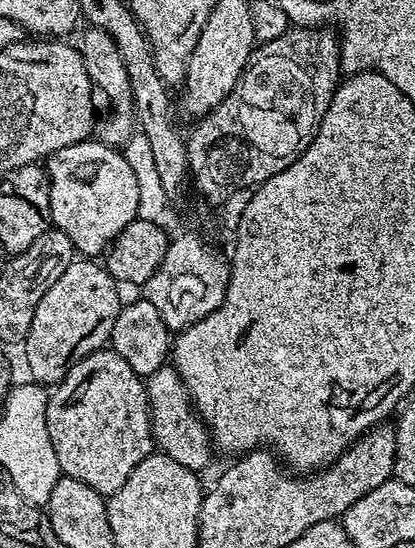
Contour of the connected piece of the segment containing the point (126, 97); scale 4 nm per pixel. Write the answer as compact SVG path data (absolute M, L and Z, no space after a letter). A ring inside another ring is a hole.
M87 25L82 39L76 42L77 48L82 53L84 68L90 77L90 85L94 87L99 95L102 94L110 101L110 115L107 118L99 117L96 122L97 141L106 146L115 148L125 147L130 135L136 130L136 115L134 112L134 100L130 96L130 85L128 84L128 72L124 68L124 60L120 56L120 48L116 48L116 40L108 36L100 28Z

